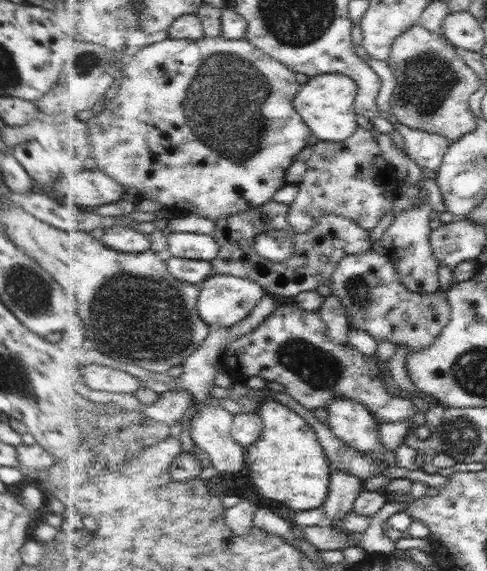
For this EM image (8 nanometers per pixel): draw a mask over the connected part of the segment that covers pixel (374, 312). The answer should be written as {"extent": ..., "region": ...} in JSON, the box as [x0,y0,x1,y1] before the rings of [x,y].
{"extent":[332,251,452,365],"region":[[[367,251],[361,255],[349,255],[335,271],[332,289],[347,306],[352,328],[367,331],[377,343],[388,340],[397,347],[404,345],[408,350],[406,365],[409,365],[409,356],[413,352],[435,345],[452,319],[449,292],[441,289],[435,293],[423,293],[409,289],[388,254]]]}

